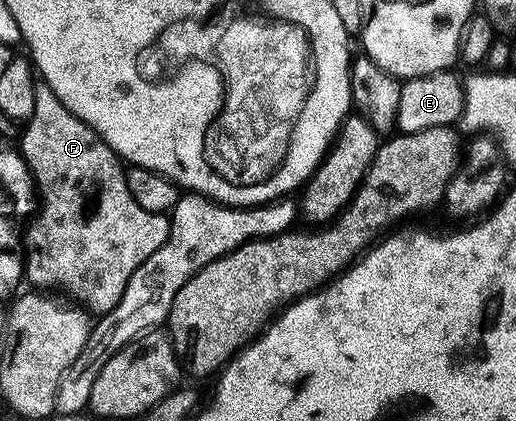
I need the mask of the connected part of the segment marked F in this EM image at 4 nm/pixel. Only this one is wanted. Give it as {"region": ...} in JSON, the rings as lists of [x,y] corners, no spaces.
{"region":[[[37,83],[34,95],[35,111],[24,126],[25,134],[19,146],[39,198],[39,212],[28,222],[29,234],[26,232],[23,237],[27,250],[25,277],[34,285],[34,290],[49,291],[52,285],[58,285],[74,297],[72,300],[81,309],[104,315],[119,303],[131,275],[165,245],[170,218],[163,213],[143,211],[143,207],[135,203],[127,187],[127,169],[121,158],[91,126],[59,103],[59,95],[55,95],[49,85]]]}

